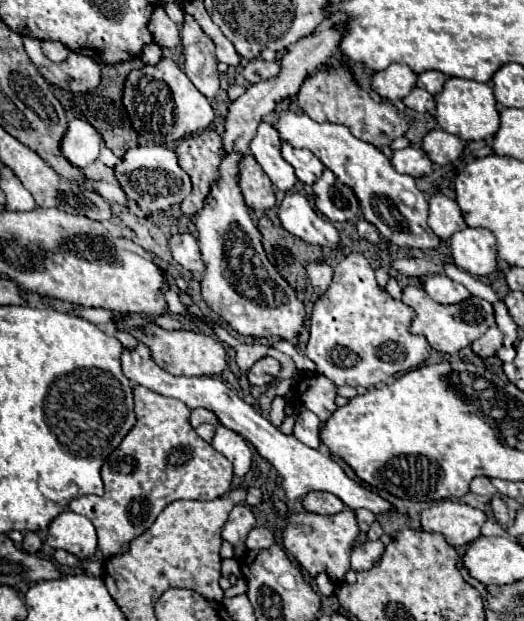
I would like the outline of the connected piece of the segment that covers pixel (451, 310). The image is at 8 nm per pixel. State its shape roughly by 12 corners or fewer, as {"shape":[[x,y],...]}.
{"shape":[[422,287],[402,289],[412,331],[456,353],[494,325],[480,297],[440,305]]}

